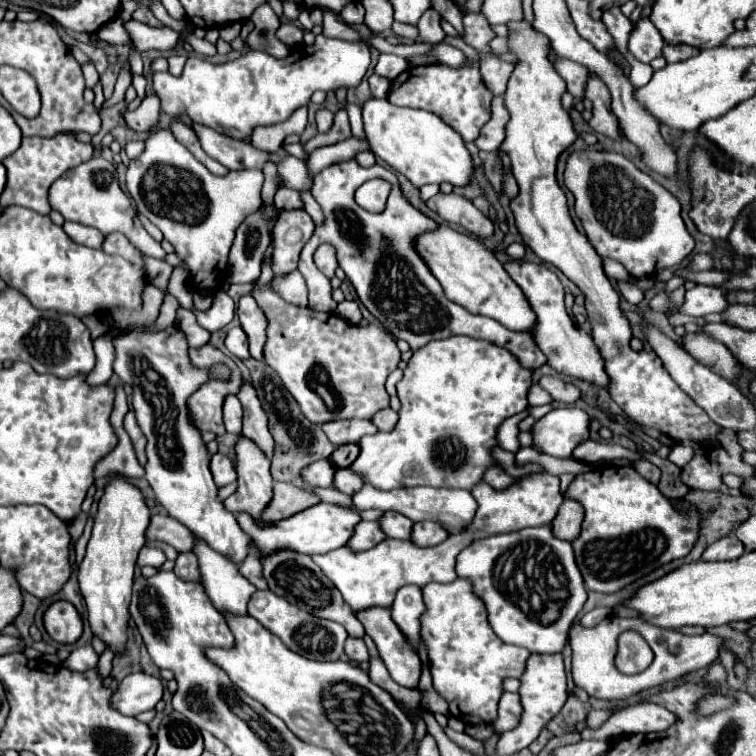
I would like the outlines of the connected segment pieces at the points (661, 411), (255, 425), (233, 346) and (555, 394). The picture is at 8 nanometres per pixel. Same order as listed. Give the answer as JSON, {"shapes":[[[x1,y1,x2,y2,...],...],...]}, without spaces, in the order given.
{"shapes":[[[519,21,509,23,509,29,511,51,519,57,519,63,515,65,505,93,505,105,511,113,511,119,505,127,505,139,499,147,499,153,509,155,513,175,519,185,519,195,511,199,509,207,513,211,515,225,523,237,525,247,529,247,545,263,561,269,563,275,567,275,583,291,591,335,609,375,607,391,611,399,635,423,667,433,679,445,693,447,695,457,685,465,685,469,681,469,683,483,689,489,715,491,721,485,723,473,753,477,755,467,741,461,743,449,735,441,735,433,729,429,719,429,719,425,715,425,711,417,707,417,707,413,691,397,687,397,687,393,683,393,679,385,675,385,675,381,671,381,671,375,663,369,663,363,659,361,659,357,655,357,653,351,635,353,629,347,631,325,619,309,619,293,603,273,601,257,595,253,589,239,577,231,567,209,565,193,557,185,555,173,559,155,567,151,579,137,573,129,569,111,565,111,561,105,565,81,547,59,547,39,537,33,533,25]],[[245,381,243,389,239,391,237,397,243,405,243,435,247,439,251,439,265,453,267,459,271,459,275,441,267,429,267,415,257,399,255,389]],[[233,327,229,333,227,333,227,339,225,339,225,345,227,349,239,357,239,359,247,359,249,357,249,341,247,341,247,335,241,327]],[[541,377,539,385,545,391,549,391,555,401,561,401,561,403,575,403,581,397,581,391,573,383,563,381,561,377]]]}

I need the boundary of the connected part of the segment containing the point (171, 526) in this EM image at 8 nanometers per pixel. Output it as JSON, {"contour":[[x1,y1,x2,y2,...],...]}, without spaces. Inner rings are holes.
{"contour":[[153,513,147,529,147,539,159,539,163,543,169,543,179,553,193,551,195,547,195,535,185,525,179,525,179,521,167,517,165,513]]}

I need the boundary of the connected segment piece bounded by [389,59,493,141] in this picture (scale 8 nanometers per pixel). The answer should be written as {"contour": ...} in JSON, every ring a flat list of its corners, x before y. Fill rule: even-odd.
{"contour":[[467,59,463,67,449,67,443,64,431,64,409,67,393,83,389,91,389,101,399,107,427,109,441,117,449,127,453,127,463,141,475,141,481,127,489,121,489,105,493,93,481,79,479,65,473,59]]}

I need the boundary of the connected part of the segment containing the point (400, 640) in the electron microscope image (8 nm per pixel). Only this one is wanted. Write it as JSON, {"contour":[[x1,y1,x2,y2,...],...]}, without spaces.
{"contour":[[363,609,357,613,357,619,363,623,365,633,375,641,379,657,389,669,391,679,401,687,417,689,421,661,417,653,411,649,411,645,407,645,399,627,391,621,389,609]]}

